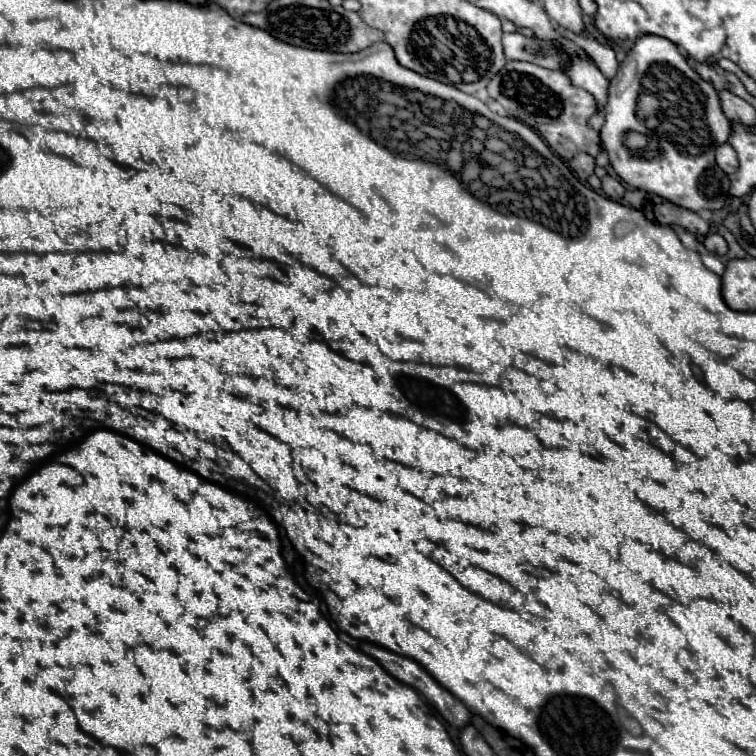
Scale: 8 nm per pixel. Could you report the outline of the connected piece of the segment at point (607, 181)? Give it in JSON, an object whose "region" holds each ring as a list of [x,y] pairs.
{"region":[[[612,176],[602,178],[602,190],[604,190],[612,200],[616,200],[616,202],[620,202],[622,196],[624,196],[624,192],[626,192],[624,184],[622,184],[618,178],[612,178]]]}

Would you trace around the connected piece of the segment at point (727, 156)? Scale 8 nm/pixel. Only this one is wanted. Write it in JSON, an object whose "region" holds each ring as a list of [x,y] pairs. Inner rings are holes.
{"region":[[[722,144],[716,148],[716,162],[726,174],[734,174],[738,170],[738,154],[730,144]]]}

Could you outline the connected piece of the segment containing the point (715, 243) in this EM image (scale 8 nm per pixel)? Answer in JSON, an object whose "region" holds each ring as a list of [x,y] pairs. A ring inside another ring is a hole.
{"region":[[[708,234],[706,240],[704,240],[704,246],[706,246],[710,252],[718,254],[718,256],[724,256],[724,254],[728,252],[728,244],[726,244],[726,240],[724,240],[720,234]]]}

